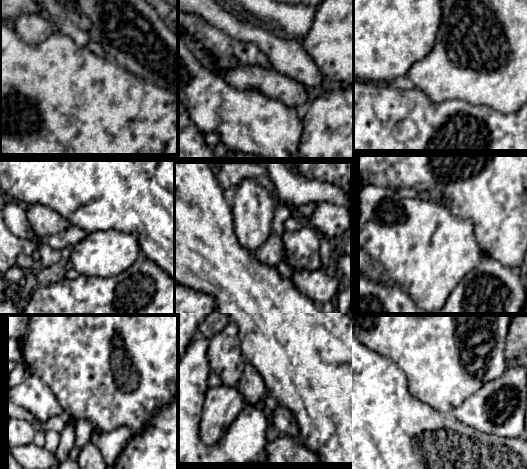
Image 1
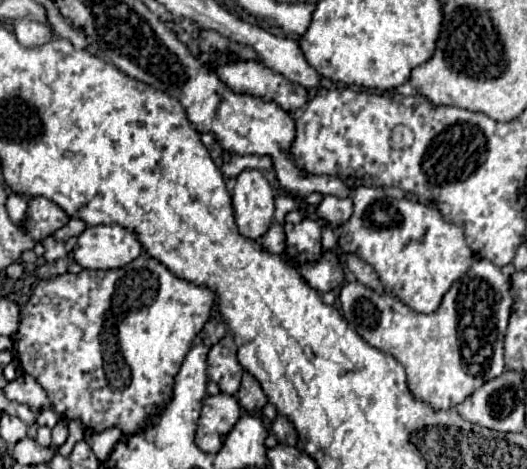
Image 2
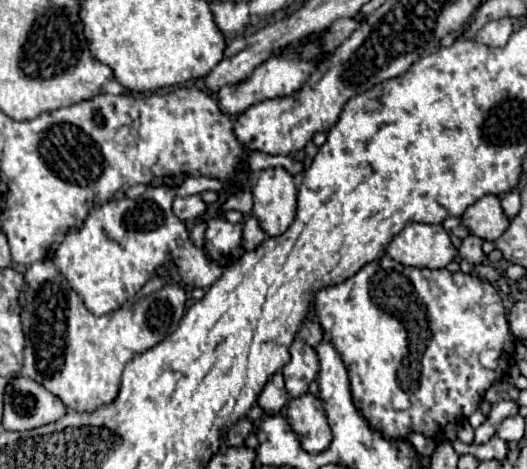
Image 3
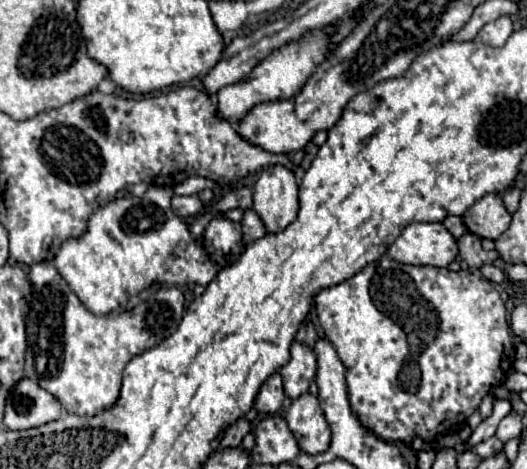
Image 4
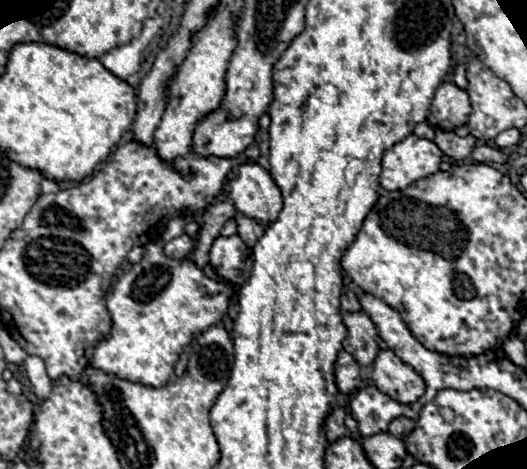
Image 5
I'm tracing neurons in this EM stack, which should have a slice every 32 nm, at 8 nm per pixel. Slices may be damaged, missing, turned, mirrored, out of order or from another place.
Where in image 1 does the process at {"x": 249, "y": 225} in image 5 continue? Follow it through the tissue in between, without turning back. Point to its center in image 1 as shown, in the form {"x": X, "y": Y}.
{"x": 272, "y": 251}

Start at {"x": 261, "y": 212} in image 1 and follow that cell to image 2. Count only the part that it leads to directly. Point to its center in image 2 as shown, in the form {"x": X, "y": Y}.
{"x": 253, "y": 198}

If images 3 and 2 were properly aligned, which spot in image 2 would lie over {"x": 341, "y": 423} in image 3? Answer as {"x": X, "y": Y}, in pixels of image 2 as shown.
{"x": 185, "y": 423}

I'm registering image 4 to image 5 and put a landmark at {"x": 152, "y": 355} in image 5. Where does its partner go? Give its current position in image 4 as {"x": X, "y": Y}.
{"x": 107, "y": 284}

